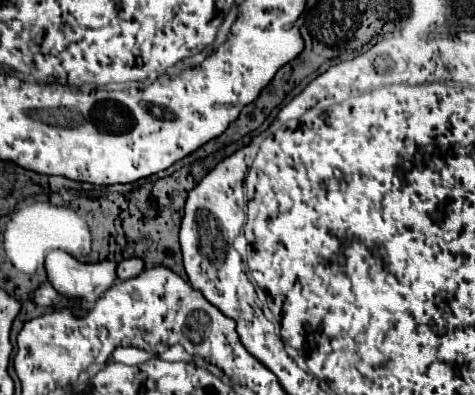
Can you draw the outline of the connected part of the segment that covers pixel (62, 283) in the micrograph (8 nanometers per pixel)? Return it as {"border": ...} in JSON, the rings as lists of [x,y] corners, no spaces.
{"border":[[[50,251],[46,255],[46,275],[52,287],[68,297],[76,299],[82,307],[86,303],[96,303],[104,291],[112,287],[116,263],[80,263],[62,251]]]}

